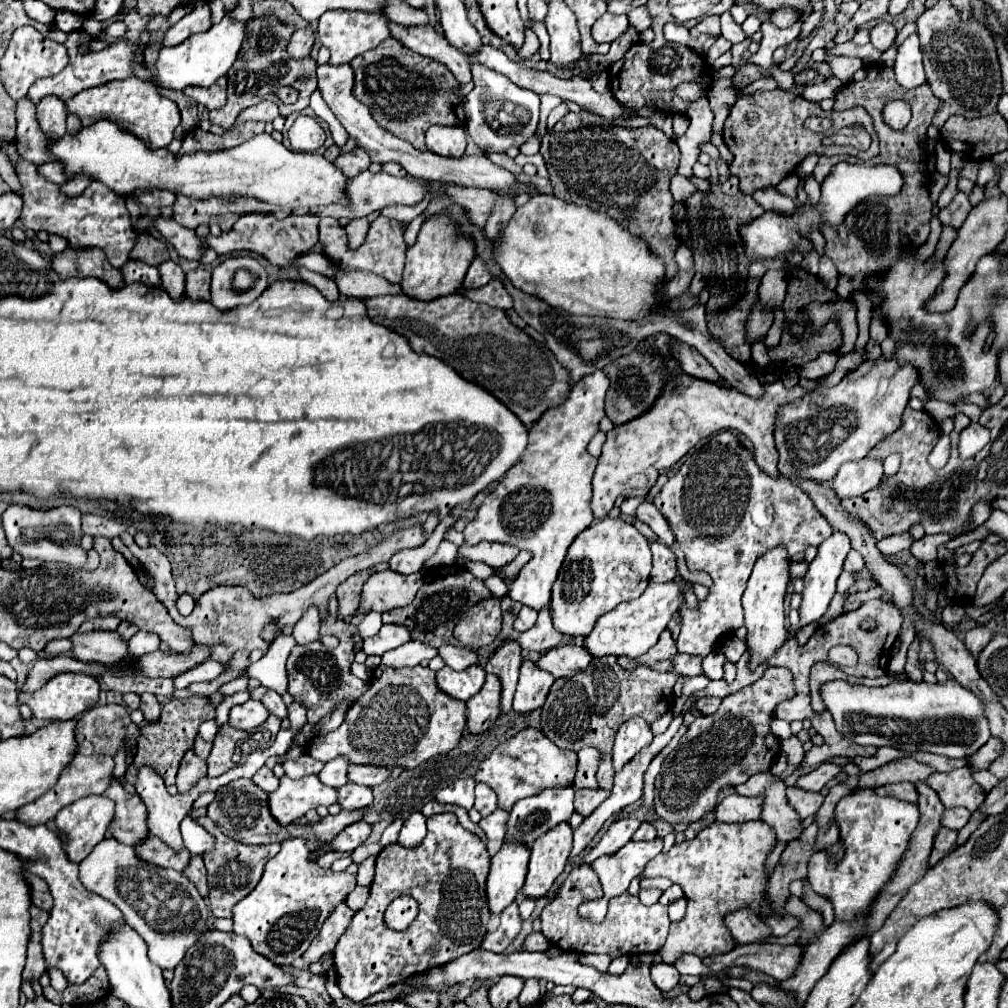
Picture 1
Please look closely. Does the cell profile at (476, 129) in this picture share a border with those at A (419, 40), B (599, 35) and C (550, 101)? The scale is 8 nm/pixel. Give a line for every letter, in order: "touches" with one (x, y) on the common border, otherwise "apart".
A: touches (470, 70)
B: apart
C: touches (539, 113)

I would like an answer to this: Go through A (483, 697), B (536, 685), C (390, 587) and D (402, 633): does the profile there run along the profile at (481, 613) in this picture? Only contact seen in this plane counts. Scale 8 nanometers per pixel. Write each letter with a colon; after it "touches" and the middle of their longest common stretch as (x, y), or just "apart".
A: apart
B: apart
C: apart
D: apart

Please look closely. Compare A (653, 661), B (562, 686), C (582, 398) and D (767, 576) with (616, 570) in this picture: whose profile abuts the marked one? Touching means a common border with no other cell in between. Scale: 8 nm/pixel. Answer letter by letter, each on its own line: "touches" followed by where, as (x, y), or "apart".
A: apart
B: apart
C: touches (564, 559)
D: apart

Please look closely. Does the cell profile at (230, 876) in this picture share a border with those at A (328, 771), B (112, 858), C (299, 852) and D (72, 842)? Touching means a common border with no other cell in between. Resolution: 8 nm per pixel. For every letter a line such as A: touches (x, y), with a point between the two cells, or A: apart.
A: apart
B: touches (207, 906)
C: touches (258, 881)
D: apart

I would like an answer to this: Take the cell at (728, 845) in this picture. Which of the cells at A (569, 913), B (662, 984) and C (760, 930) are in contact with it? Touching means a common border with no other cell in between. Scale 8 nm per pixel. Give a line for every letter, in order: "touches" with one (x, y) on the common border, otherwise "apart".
A: touches (665, 938)
B: touches (668, 963)
C: touches (733, 912)

